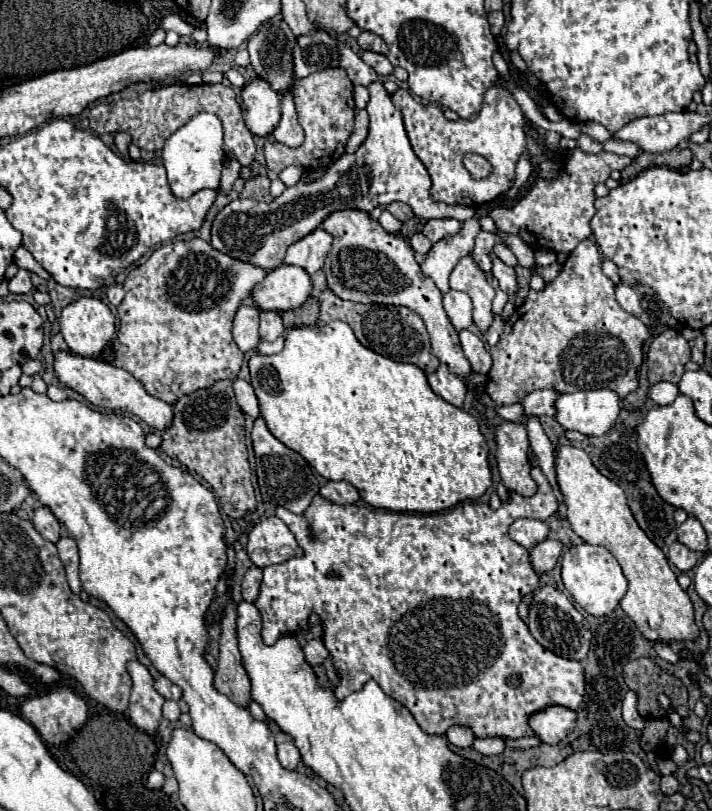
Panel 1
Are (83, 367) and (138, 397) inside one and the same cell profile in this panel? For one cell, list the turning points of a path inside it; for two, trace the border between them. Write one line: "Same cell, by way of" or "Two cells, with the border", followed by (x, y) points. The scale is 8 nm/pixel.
Same cell, by way of (109, 390)

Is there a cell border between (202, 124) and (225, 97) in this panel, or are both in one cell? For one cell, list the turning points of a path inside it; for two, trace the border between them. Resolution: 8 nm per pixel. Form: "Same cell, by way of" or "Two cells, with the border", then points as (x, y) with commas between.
Two cells, with the border (166, 140), (176, 130), (184, 126), (185, 123), (190, 122), (194, 116), (202, 112), (211, 112), (216, 114), (222, 121), (223, 151), (226, 154)

